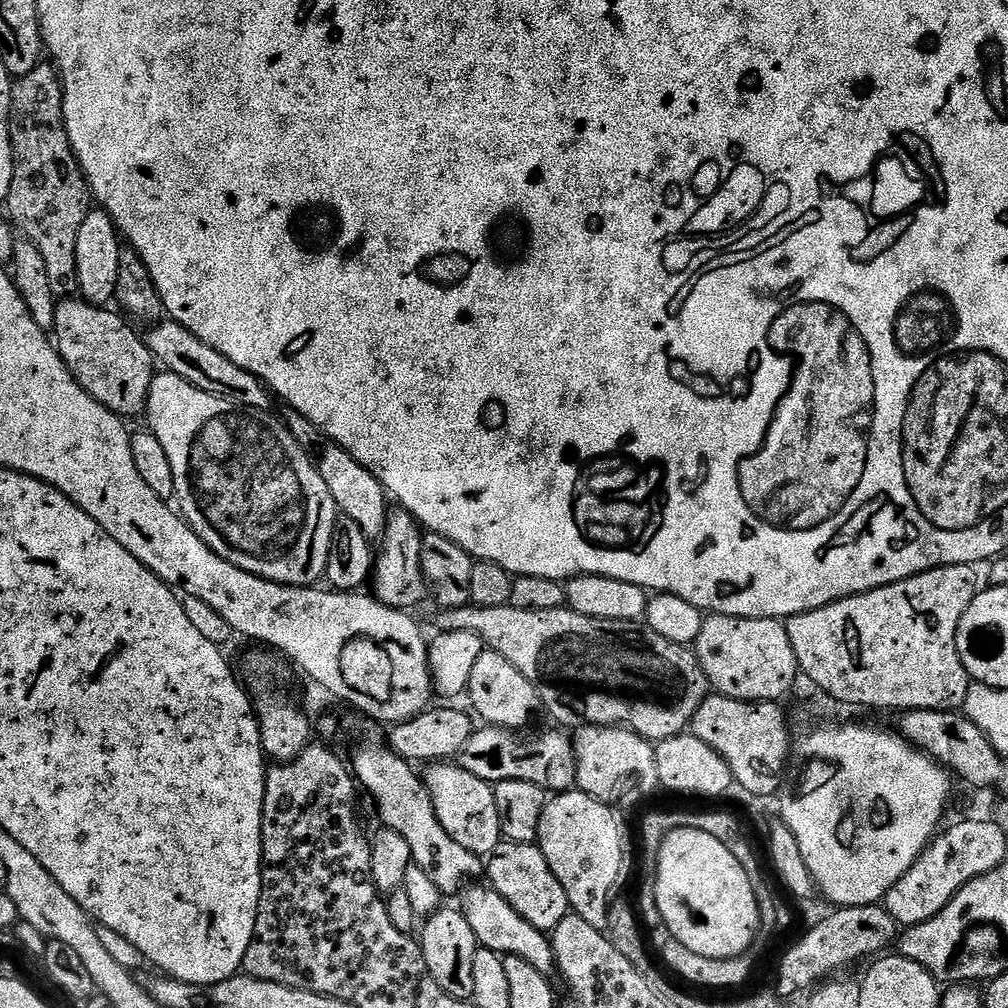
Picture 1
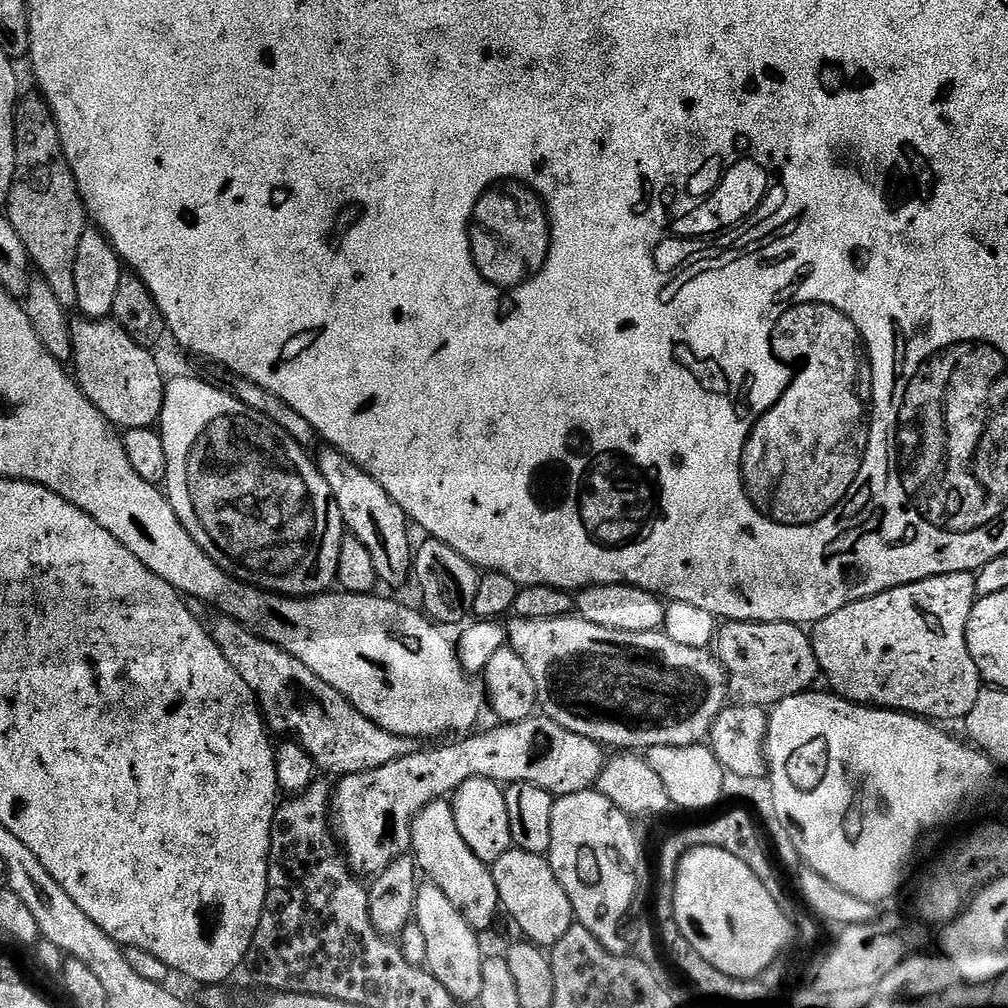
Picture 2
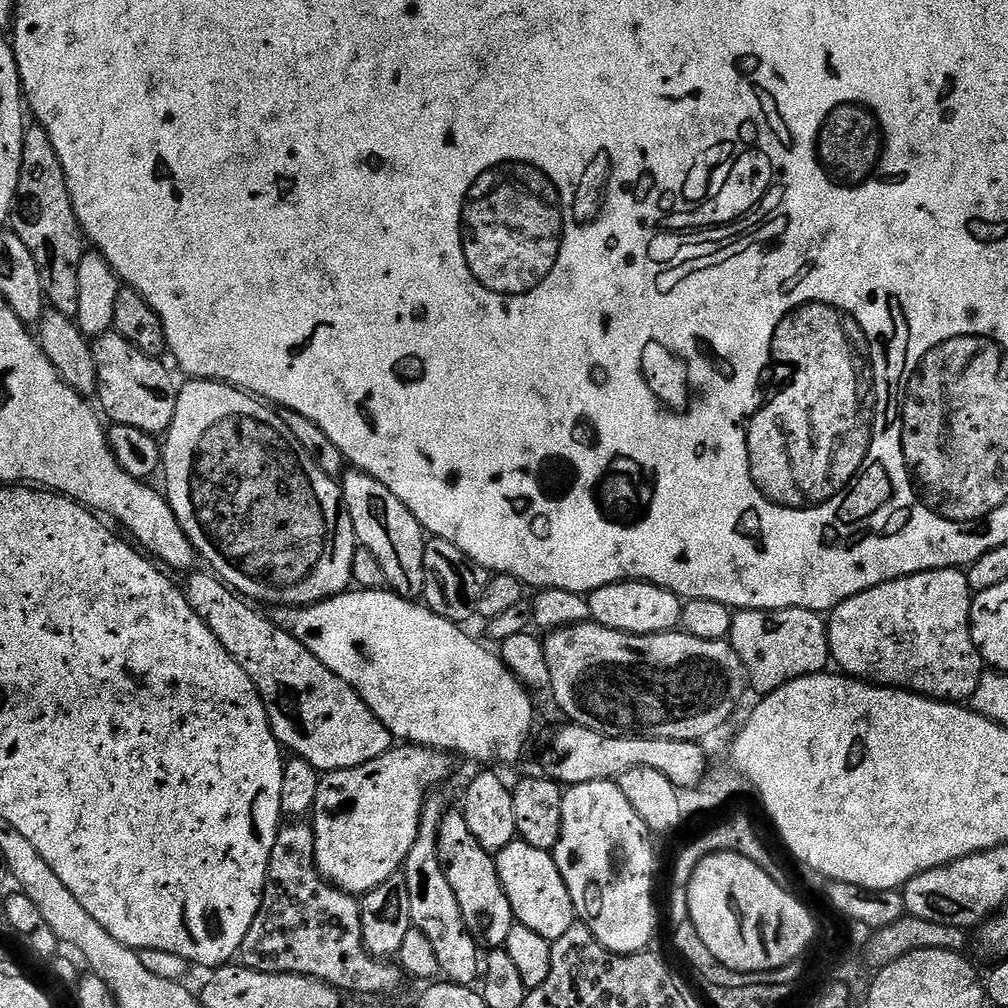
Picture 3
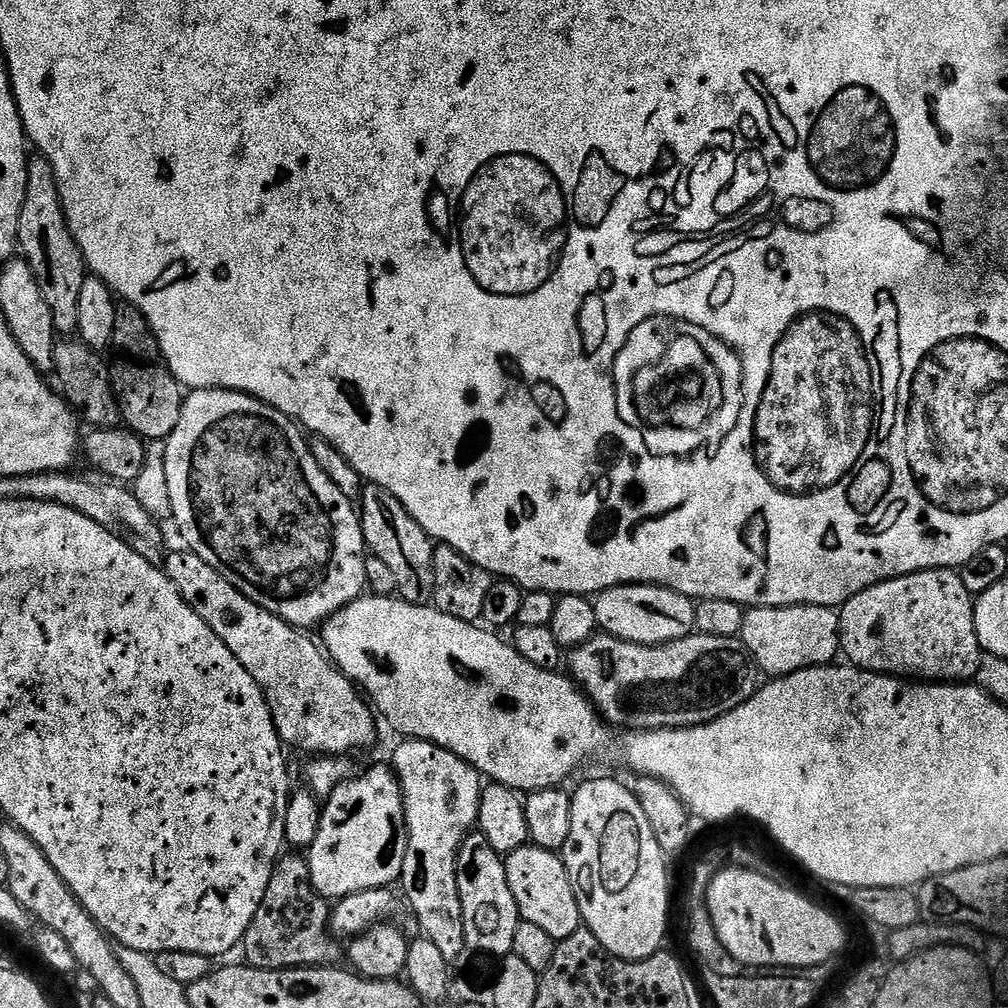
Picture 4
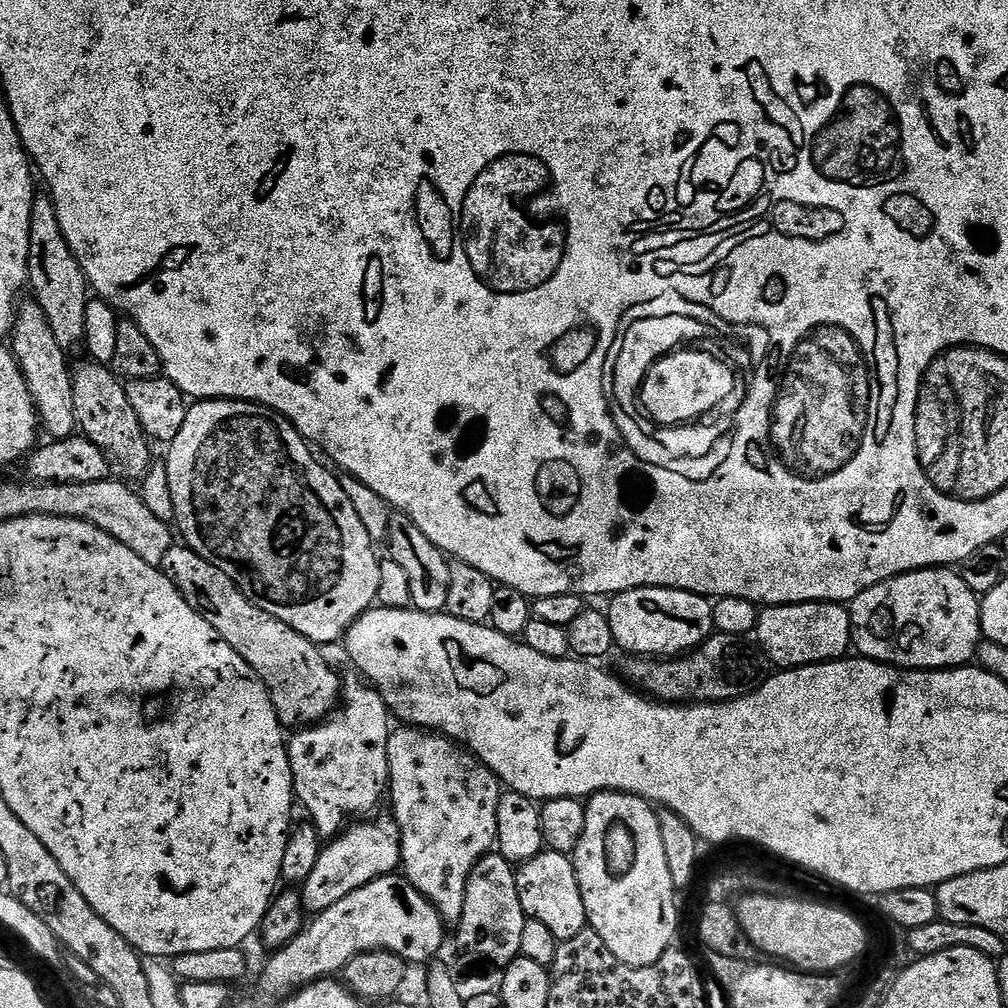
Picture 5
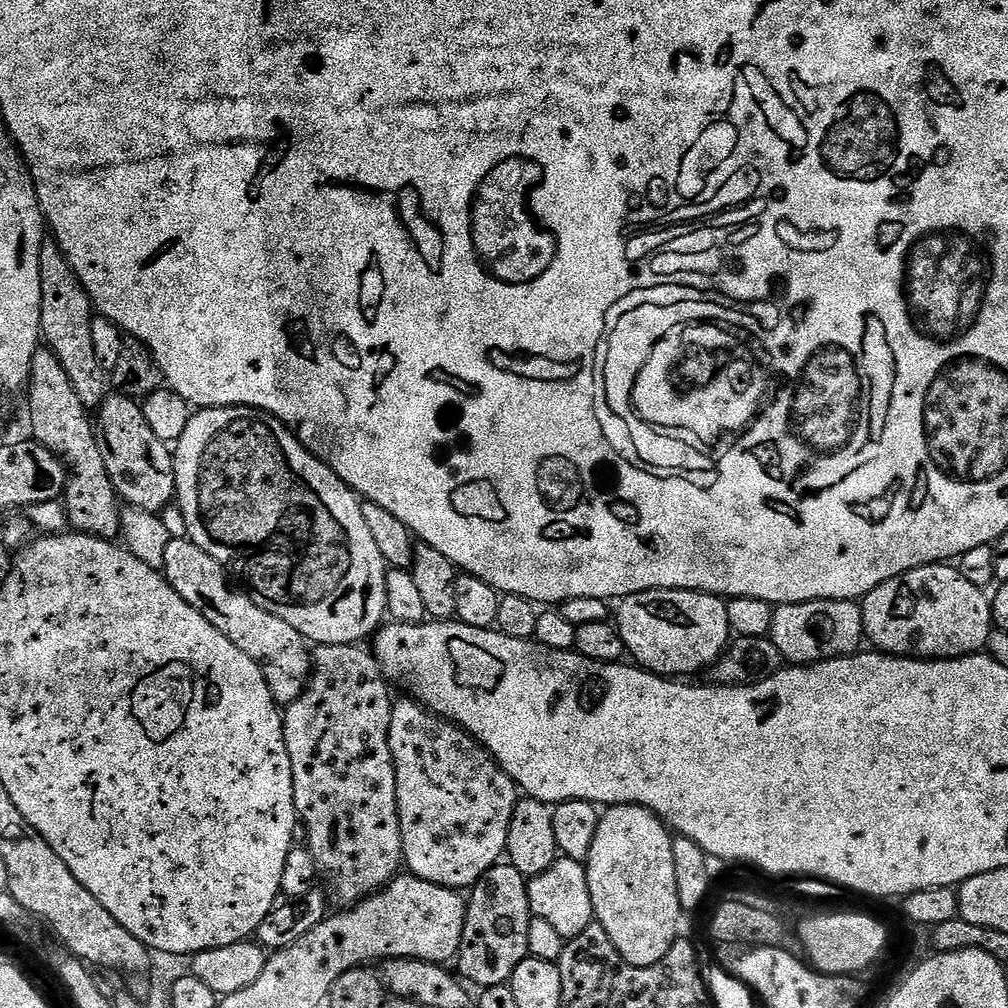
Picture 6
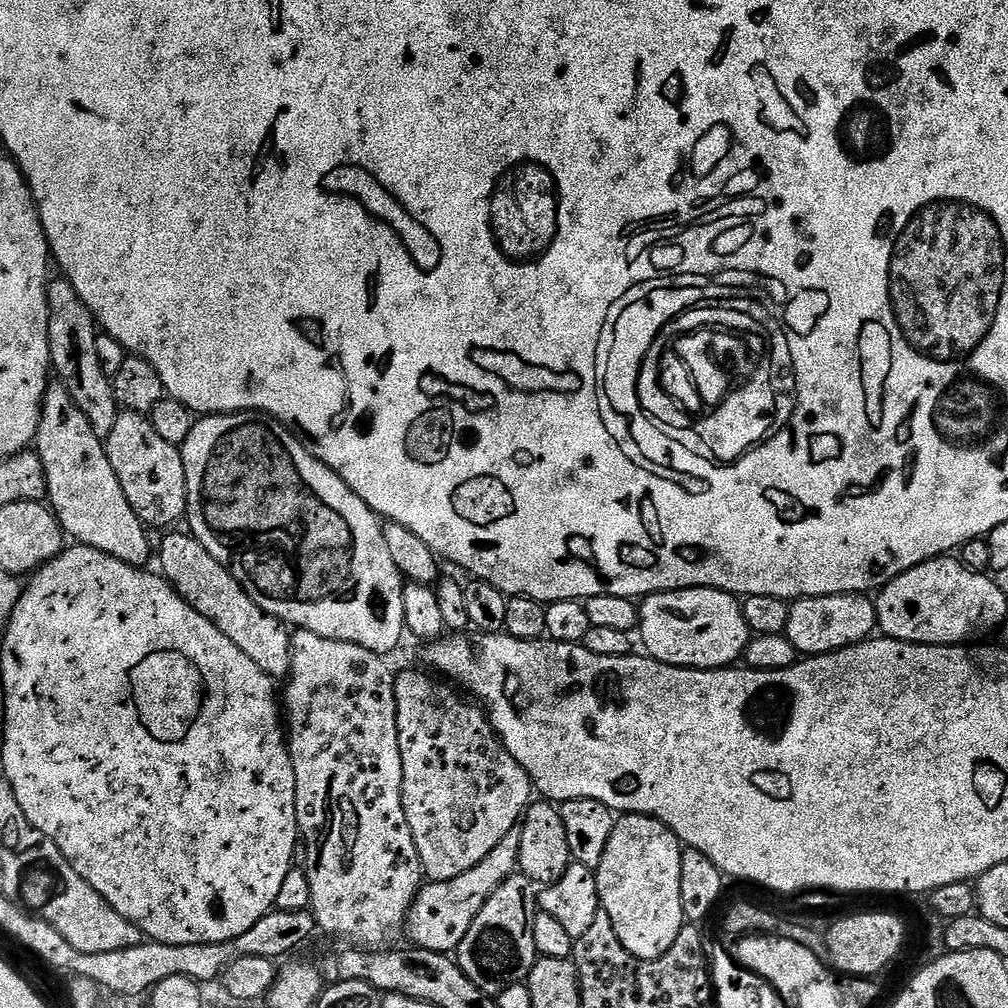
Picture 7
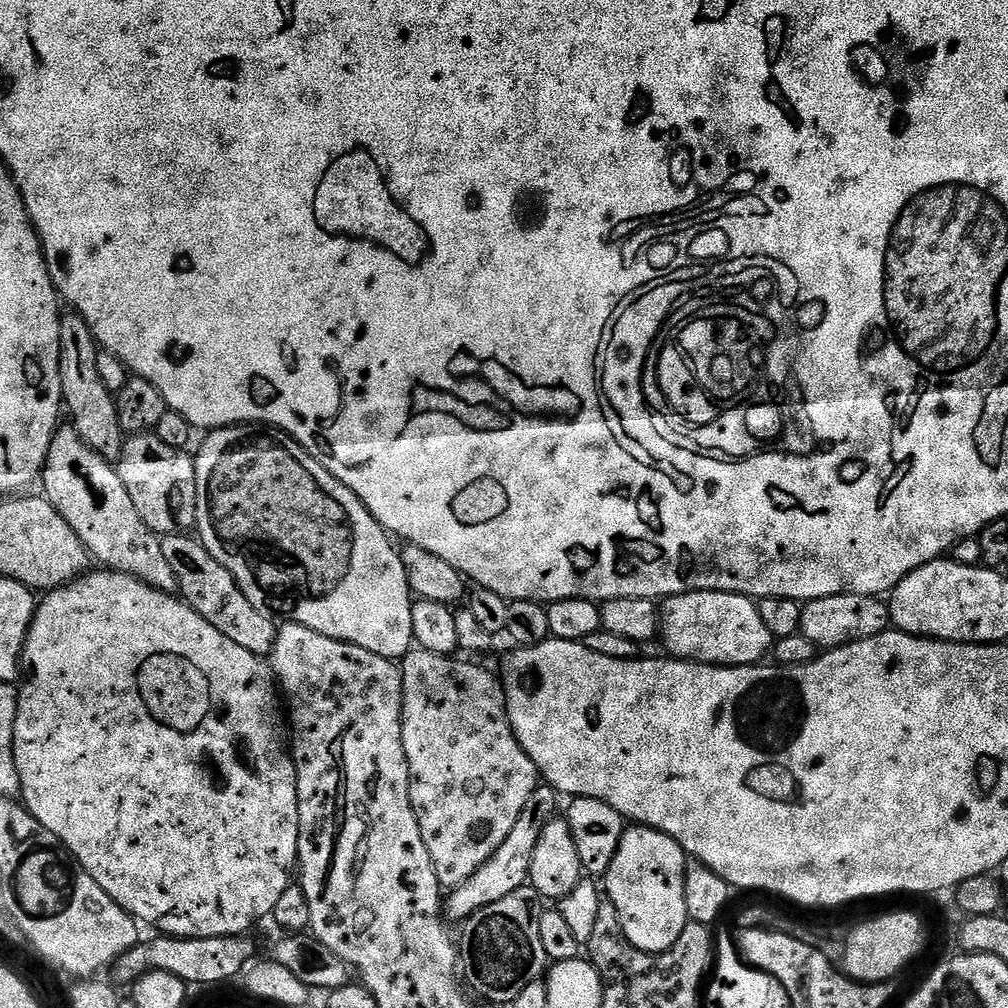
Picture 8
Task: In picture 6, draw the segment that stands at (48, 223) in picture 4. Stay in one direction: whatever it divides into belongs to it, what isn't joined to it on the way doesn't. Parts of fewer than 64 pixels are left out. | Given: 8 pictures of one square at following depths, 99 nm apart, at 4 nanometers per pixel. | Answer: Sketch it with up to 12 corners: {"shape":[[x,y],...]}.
{"shape":[[46,242],[42,340],[90,410],[110,392],[94,309],[64,252]]}

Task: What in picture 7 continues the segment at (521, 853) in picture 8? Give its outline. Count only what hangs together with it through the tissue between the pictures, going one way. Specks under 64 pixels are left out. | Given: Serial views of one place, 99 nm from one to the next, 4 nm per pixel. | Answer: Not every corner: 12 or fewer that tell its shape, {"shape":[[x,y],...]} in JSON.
{"shape":[[514,827],[478,866],[425,883],[409,941],[455,953],[486,898],[517,875]]}

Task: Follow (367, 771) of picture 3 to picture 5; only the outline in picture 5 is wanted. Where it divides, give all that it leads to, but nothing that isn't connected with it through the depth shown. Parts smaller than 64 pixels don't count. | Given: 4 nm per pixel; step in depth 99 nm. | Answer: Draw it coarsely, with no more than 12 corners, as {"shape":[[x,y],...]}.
{"shape":[[391,814],[349,823],[302,885],[309,913],[401,867]]}

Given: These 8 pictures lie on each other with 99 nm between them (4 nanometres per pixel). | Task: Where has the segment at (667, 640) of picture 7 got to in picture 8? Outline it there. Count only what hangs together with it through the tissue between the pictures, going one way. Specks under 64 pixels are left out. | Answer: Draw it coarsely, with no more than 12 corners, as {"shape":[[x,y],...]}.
{"shape":[[739,592],[659,605],[667,655],[747,668],[774,648]]}

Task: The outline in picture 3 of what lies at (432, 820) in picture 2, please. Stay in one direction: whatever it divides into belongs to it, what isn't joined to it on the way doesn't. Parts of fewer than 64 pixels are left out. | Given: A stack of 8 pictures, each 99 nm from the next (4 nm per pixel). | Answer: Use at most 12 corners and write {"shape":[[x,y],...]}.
{"shape":[[460,810],[445,811],[440,865],[481,949],[514,921],[493,853]]}

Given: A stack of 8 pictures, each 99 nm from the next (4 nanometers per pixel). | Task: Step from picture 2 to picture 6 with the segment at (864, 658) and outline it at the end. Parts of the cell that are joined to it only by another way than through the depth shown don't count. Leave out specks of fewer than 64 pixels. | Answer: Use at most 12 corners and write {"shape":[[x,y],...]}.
{"shape":[[948,562],[863,597],[867,643],[890,656],[984,652],[989,593]]}

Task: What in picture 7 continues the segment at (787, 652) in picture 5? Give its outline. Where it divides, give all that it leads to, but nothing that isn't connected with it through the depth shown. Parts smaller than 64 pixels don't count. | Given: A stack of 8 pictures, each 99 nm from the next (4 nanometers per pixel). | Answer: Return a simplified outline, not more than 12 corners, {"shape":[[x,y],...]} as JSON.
{"shape":[[871,595],[806,596],[784,635],[801,657],[849,648],[877,631]]}

